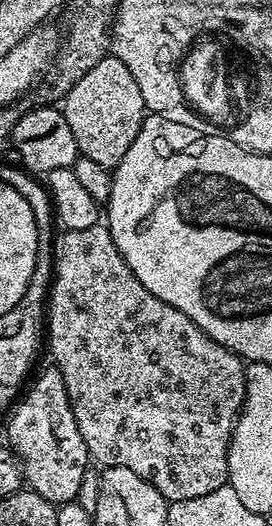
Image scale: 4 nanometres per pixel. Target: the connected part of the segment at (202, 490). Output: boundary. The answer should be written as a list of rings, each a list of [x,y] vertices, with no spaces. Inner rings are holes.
[[[103,222],[90,225],[90,229],[61,230],[52,244],[52,281],[46,296],[46,347],[52,354],[51,362],[62,373],[62,381],[66,385],[68,400],[74,413],[74,421],[78,421],[78,433],[82,433],[82,441],[86,441],[86,449],[93,460],[96,459],[101,468],[121,467],[130,469],[130,473],[138,473],[169,503],[190,501],[190,497],[206,497],[206,493],[214,493],[219,487],[228,483],[227,457],[232,440],[232,431],[236,427],[236,418],[244,408],[244,385],[246,382],[246,363],[239,355],[226,349],[218,341],[214,341],[186,313],[174,309],[166,301],[154,297],[134,277],[130,265],[118,253],[118,245],[114,245],[114,237],[108,232]]]

